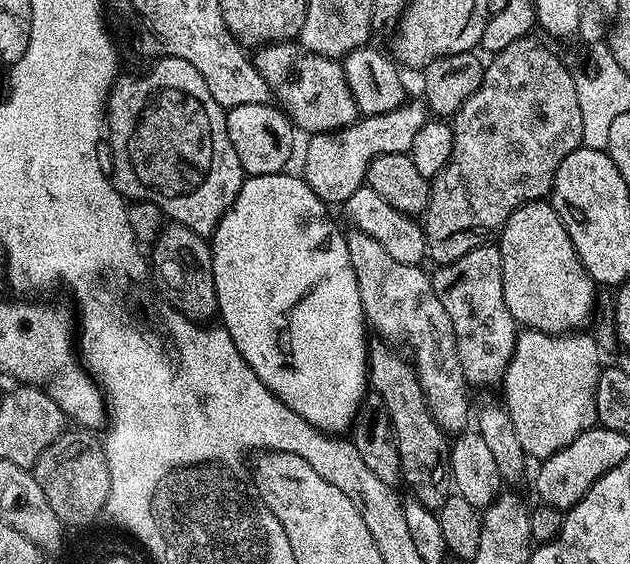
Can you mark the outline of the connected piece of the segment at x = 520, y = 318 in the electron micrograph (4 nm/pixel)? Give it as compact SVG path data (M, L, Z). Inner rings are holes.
M553 202L517 207L502 226L496 243L502 262L504 305L515 323L531 331L570 333L582 329L594 311L596 284L581 261Z

